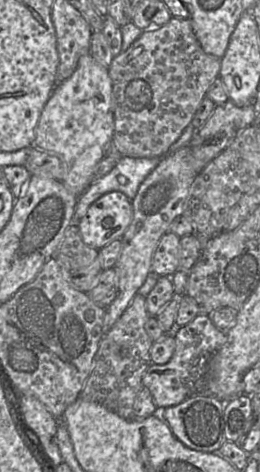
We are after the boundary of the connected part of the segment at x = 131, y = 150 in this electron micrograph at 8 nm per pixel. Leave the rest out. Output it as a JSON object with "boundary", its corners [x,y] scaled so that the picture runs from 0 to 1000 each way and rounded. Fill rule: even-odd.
{"boundary":[[[662,36],[612,59],[554,64],[485,108],[438,119],[415,142],[431,172],[438,316],[469,333],[592,335],[635,326],[731,265],[800,186],[842,163],[846,144],[850,123],[781,106],[727,38]]]}

